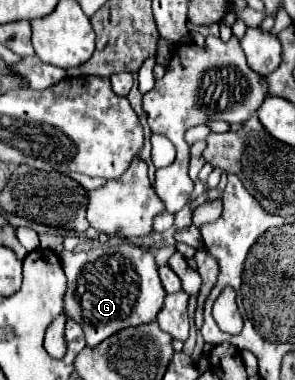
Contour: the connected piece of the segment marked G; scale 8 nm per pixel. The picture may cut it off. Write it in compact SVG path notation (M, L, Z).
M132 242L102 244L102 246L86 250L86 252L62 252L60 262L62 262L62 268L68 276L64 310L70 318L74 318L76 322L82 324L88 346L98 346L102 340L106 340L108 336L112 336L114 332L118 332L122 328L154 322L158 312L162 310L166 292L164 292L162 282L158 278L158 266L154 262L154 256L144 246L136 246Z

